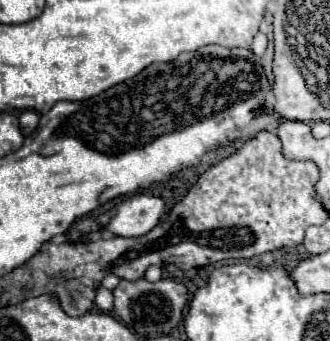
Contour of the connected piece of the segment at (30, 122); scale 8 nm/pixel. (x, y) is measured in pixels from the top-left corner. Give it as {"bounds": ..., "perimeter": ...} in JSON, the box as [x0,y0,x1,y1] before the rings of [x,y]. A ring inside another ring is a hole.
{"bounds":[20,111,40,135],"perimeter":[[[24,111],[20,115],[20,127],[24,135],[30,135],[30,131],[34,131],[34,127],[38,127],[38,119],[40,115],[36,111]]]}

